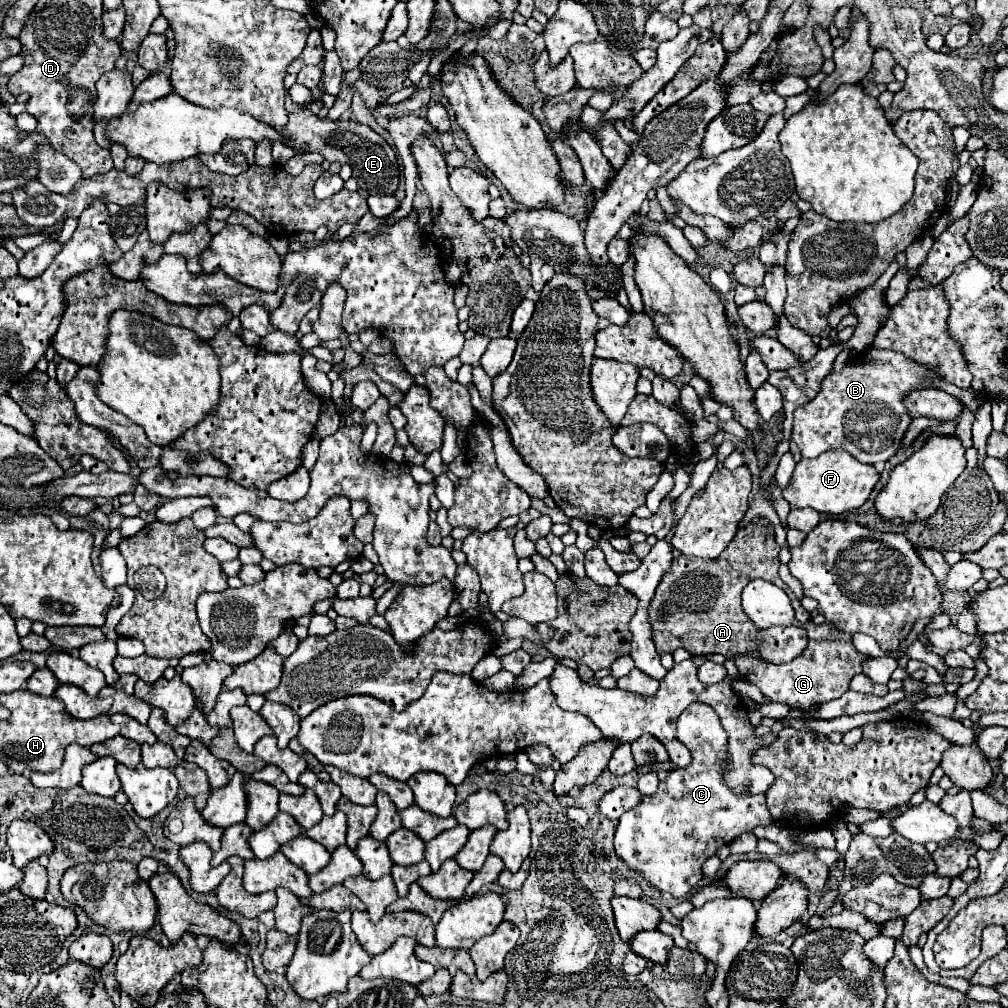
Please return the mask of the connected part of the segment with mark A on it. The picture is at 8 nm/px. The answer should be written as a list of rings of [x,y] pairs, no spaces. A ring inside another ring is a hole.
[[[765,519],[765,524],[749,524],[746,528],[740,528],[728,548],[714,560],[684,554],[674,558],[670,570],[662,576],[650,602],[650,624],[654,628],[652,640],[658,654],[684,648],[692,656],[722,654],[724,658],[734,658],[736,654],[752,652],[756,650],[756,646],[762,646],[760,654],[766,662],[782,664],[796,658],[808,642],[806,631],[802,627],[772,626],[770,630],[758,632],[740,606],[740,594],[744,586],[754,578],[762,578],[778,584],[790,596],[796,620],[810,620],[810,612],[800,606],[800,600],[778,576],[778,552],[780,546],[775,541],[774,528]],[[662,612],[664,620],[658,622],[658,614]]]

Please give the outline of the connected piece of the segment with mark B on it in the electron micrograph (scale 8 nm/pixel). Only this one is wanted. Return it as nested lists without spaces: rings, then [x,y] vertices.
[[[868,348],[856,360],[848,362],[842,370],[830,372],[824,378],[822,390],[818,392],[818,396],[812,402],[800,406],[794,412],[792,440],[800,448],[802,458],[816,458],[826,450],[842,448],[842,450],[850,452],[854,458],[858,458],[864,464],[888,462],[896,454],[896,450],[900,448],[904,432],[908,430],[908,426],[912,422],[912,418],[908,416],[908,410],[904,408],[902,400],[904,400],[904,396],[908,396],[908,392],[922,390],[924,380],[930,380],[930,382],[932,380],[944,380],[944,376],[940,376],[940,372],[936,372],[936,370],[930,370],[930,368],[910,360],[902,352]]]

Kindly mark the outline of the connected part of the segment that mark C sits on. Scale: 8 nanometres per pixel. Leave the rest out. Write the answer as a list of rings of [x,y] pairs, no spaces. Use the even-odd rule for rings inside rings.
[[[694,702],[678,718],[678,740],[690,750],[692,764],[672,770],[652,796],[644,796],[632,812],[618,820],[614,850],[660,892],[684,898],[702,878],[702,864],[724,844],[756,826],[772,824],[766,798],[736,796],[722,778],[726,732],[708,704]]]

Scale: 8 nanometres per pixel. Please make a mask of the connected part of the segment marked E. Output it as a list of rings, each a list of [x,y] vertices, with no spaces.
[[[302,108],[288,116],[288,124],[282,128],[282,132],[288,132],[288,136],[292,136],[292,144],[286,144],[286,146],[294,148],[296,152],[318,152],[328,162],[350,164],[352,176],[356,178],[358,186],[366,190],[368,194],[394,194],[396,192],[398,180],[400,180],[396,152],[370,126],[360,124],[356,120],[334,122],[330,118],[318,118],[310,110]]]

